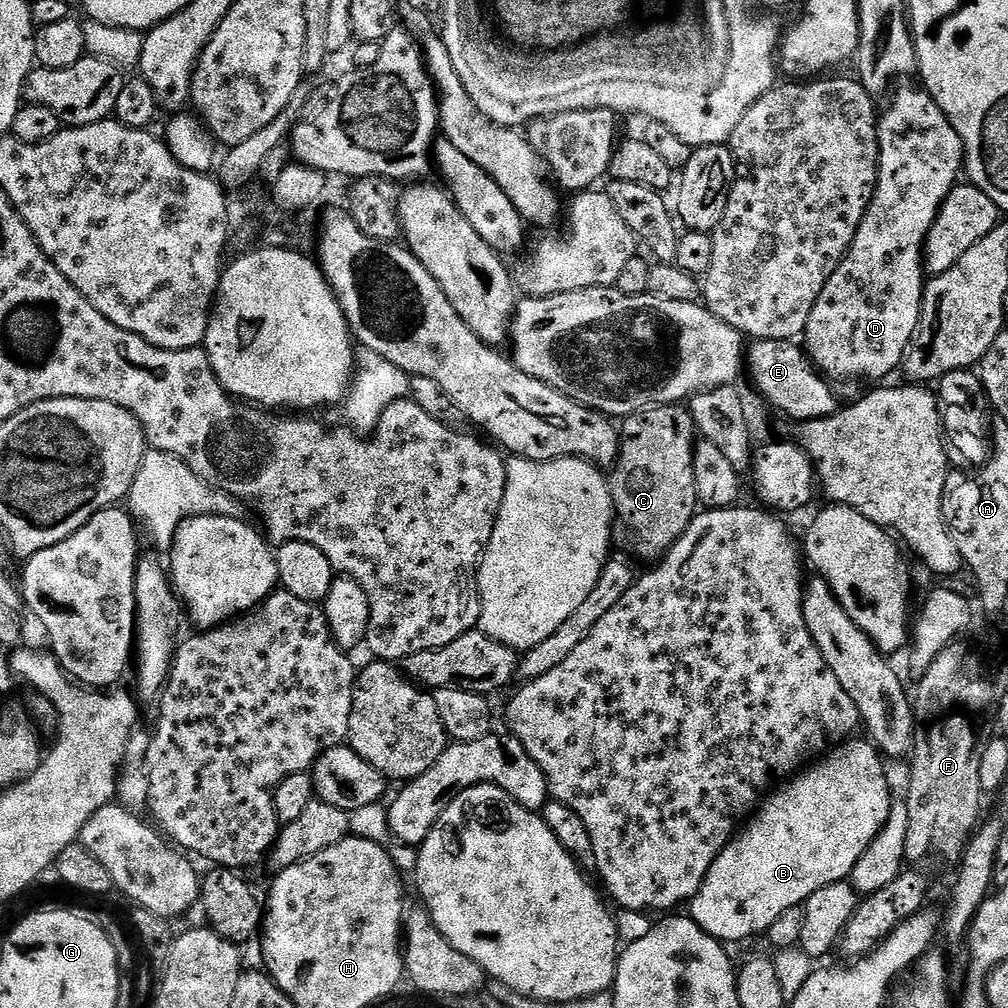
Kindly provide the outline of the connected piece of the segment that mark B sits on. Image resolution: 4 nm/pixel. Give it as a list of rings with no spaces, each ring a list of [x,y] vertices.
[[[856,739],[833,748],[827,756],[781,783],[759,805],[743,831],[720,852],[706,874],[704,885],[690,901],[690,915],[706,934],[729,942],[748,940],[759,932],[767,933],[778,918],[791,908],[801,907],[815,892],[822,890],[822,886],[838,884],[851,877],[856,863],[893,819],[892,788],[884,773],[885,757],[871,740]]]

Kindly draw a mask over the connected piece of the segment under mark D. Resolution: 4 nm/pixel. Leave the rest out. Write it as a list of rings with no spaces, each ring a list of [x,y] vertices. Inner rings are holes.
[[[897,87],[887,101],[887,103],[889,102],[888,109],[886,109],[885,112],[883,109],[883,111],[879,113],[880,173],[876,179],[876,189],[872,195],[872,201],[866,210],[866,214],[862,218],[862,226],[858,226],[858,234],[854,234],[854,242],[850,246],[850,250],[844,255],[844,260],[838,266],[838,270],[834,270],[834,274],[830,274],[830,282],[826,282],[822,294],[818,294],[818,302],[814,306],[814,310],[810,310],[810,322],[806,322],[806,330],[802,337],[803,347],[808,353],[808,359],[828,378],[837,376],[840,380],[887,381],[884,379],[886,379],[895,368],[897,371],[897,369],[903,365],[908,355],[908,349],[911,348],[912,341],[916,339],[916,329],[920,327],[920,315],[922,314],[922,306],[924,305],[924,285],[926,283],[926,245],[928,235],[934,226],[934,222],[938,218],[940,207],[944,205],[946,198],[961,179],[962,169],[964,168],[964,143],[960,135],[954,130],[954,126],[950,126],[946,114],[942,114],[938,102],[934,102],[934,98],[930,98],[930,94],[925,92],[923,87],[915,87],[916,88]]]

